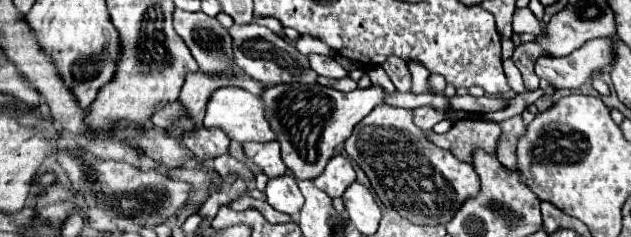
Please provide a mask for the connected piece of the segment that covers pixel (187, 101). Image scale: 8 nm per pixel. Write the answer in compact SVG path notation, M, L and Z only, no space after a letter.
M202 71L186 75L186 83L182 87L180 101L182 101L182 107L188 111L188 115L198 123L198 127L202 125L202 119L204 119L204 113L206 113L206 101L210 101L210 93L214 93L214 89L220 89L222 85L234 85L234 87L246 89L254 95L260 95L266 89L262 83L252 81L244 75L238 75L238 77L210 77Z

